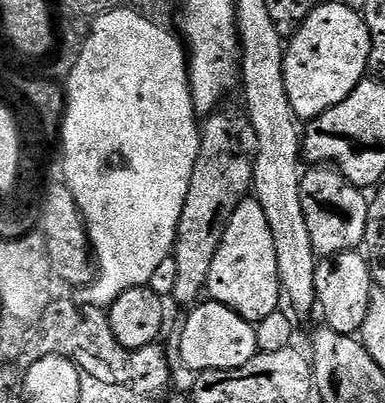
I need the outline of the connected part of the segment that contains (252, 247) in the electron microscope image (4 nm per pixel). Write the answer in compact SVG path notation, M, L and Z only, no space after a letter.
M244 197L227 224L209 268L206 293L252 324L258 324L265 316L280 309L277 248L273 248L273 232L269 232L269 220L265 220L265 212L254 197Z

